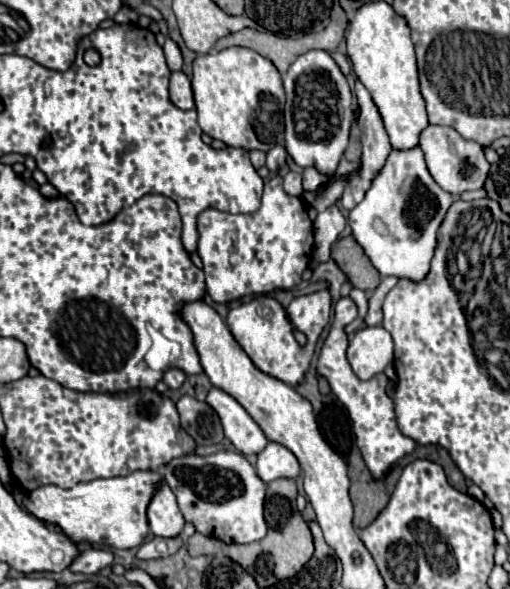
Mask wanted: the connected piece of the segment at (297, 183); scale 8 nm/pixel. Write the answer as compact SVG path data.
M289 171L289 173L285 175L283 187L285 187L285 191L287 191L289 195L299 197L299 195L303 193L303 187L301 187L301 175L299 175L299 173L295 173L295 171Z

